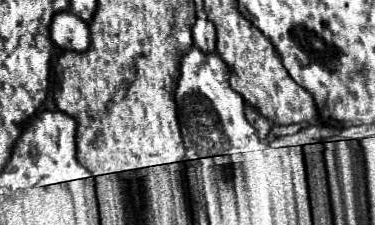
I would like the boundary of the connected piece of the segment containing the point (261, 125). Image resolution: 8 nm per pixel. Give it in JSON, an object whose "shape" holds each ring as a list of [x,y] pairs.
{"shape":[[[254,111],[254,123],[252,123],[252,125],[256,127],[260,139],[266,139],[266,135],[268,135],[268,131],[270,131],[270,127],[272,127],[272,123],[270,123],[266,117],[262,117],[258,111]]]}

